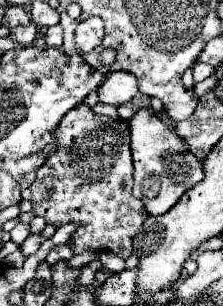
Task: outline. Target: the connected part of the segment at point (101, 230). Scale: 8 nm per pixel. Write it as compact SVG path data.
M79 104L61 118L55 130L55 152L37 170L37 180L23 192L33 204L33 214L43 216L47 224L77 224L69 246L73 254L87 250L111 250L121 258L133 252L133 236L149 216L141 200L131 194L133 160L129 148L129 122L111 120Z

